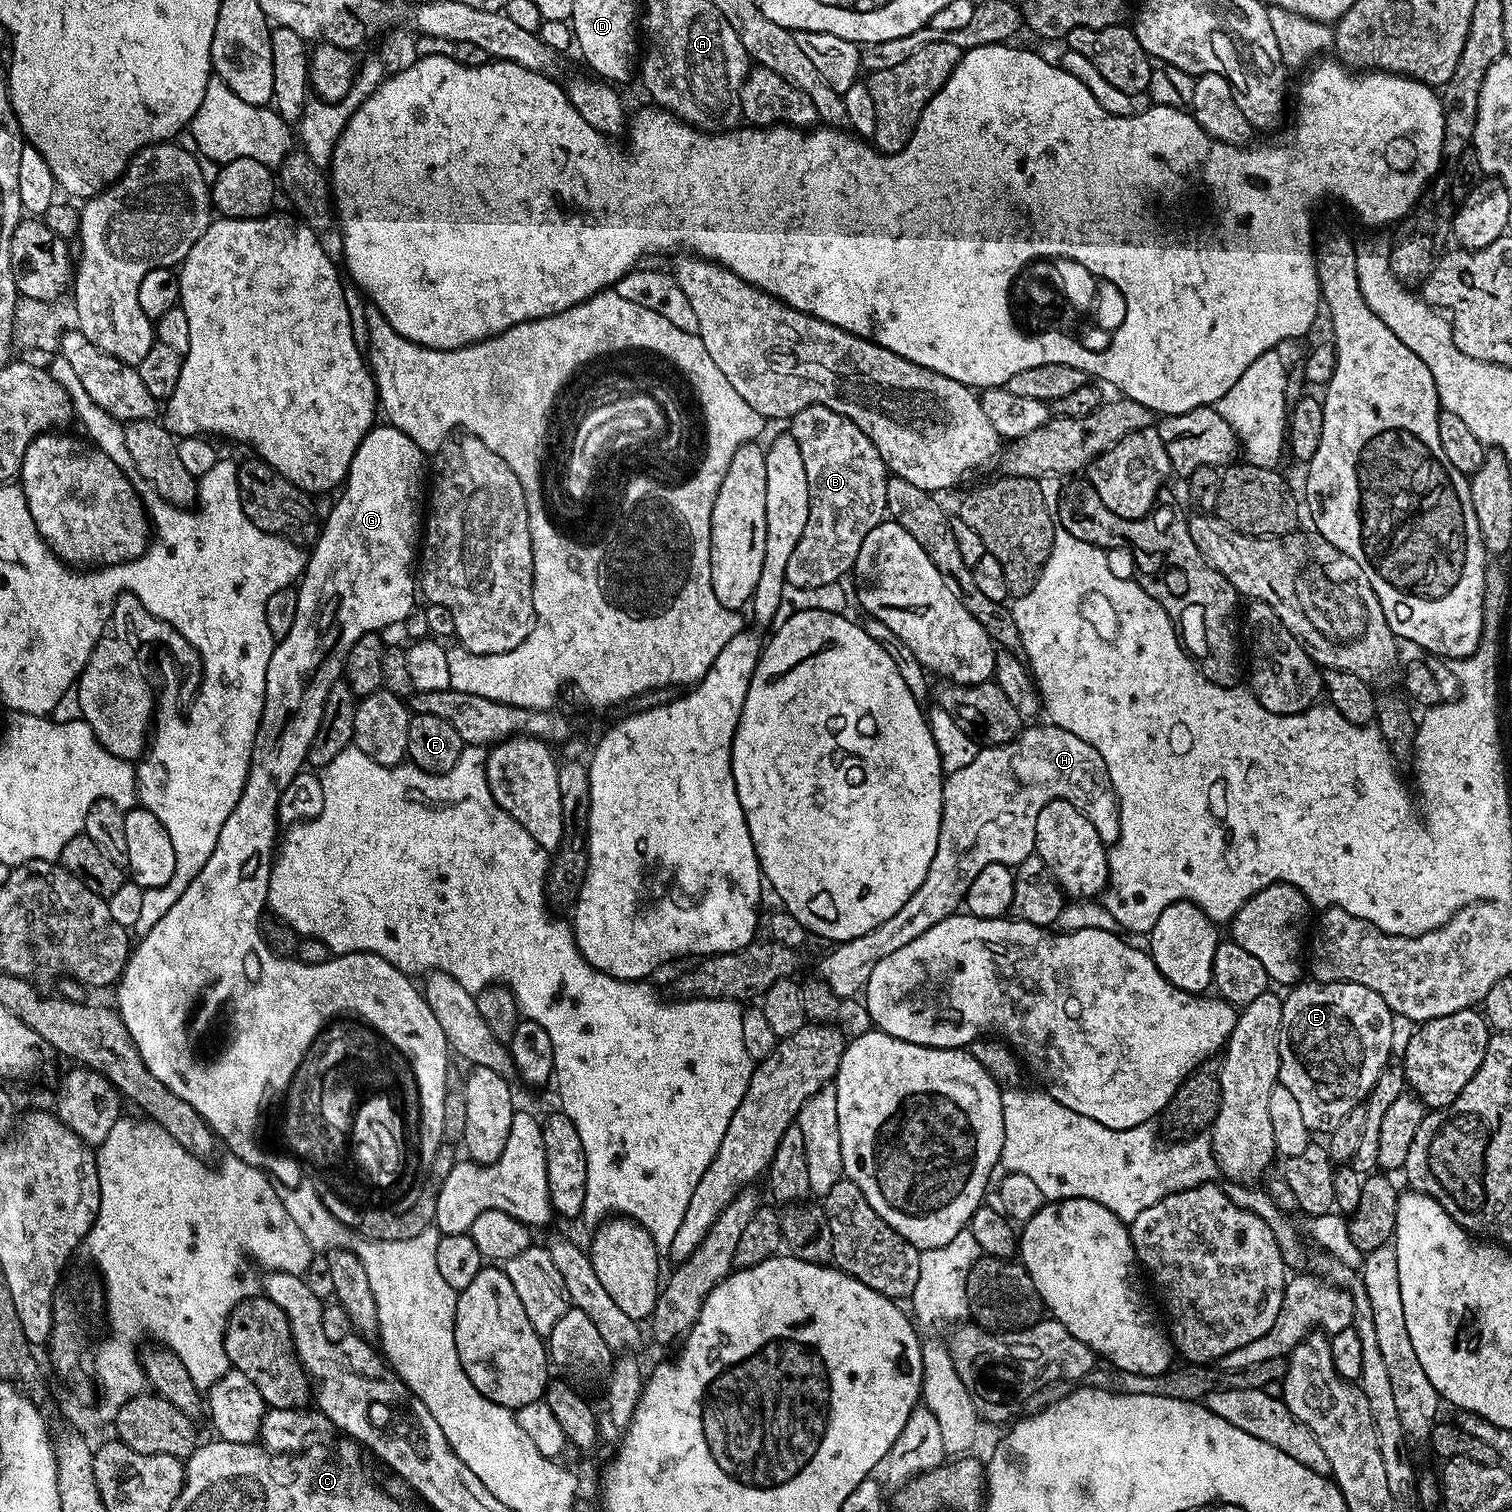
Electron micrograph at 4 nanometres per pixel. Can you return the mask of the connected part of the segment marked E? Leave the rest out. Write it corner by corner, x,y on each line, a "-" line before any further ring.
1300,982
1291,989
1289,996
1283,997
1282,1022
1280,1023
1279,1084
1286,1086
1294,1094
1302,1109
1302,1119
1313,1133
1331,1132
1350,1110
1361,1107
1368,1099
1368,1092
1378,1082
1378,1074
1389,1063
1393,1055
1391,1048
1391,1022
1393,1012
1386,1006
1382,994
1374,994
1366,986
1354,982

